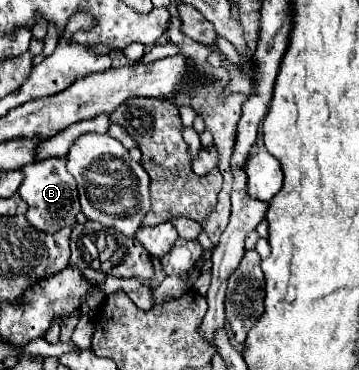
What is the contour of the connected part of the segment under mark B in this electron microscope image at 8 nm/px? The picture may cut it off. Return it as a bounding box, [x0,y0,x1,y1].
[19,157,81,233]

